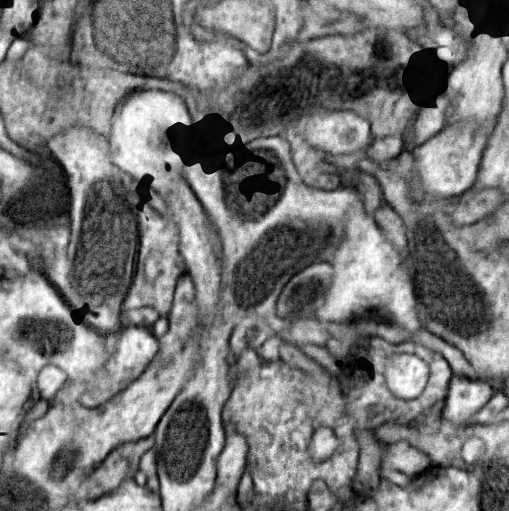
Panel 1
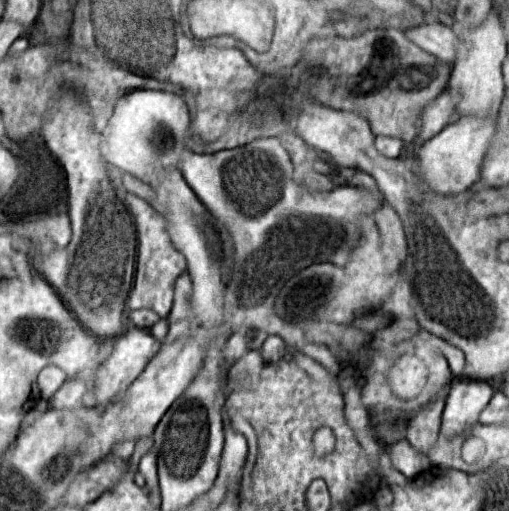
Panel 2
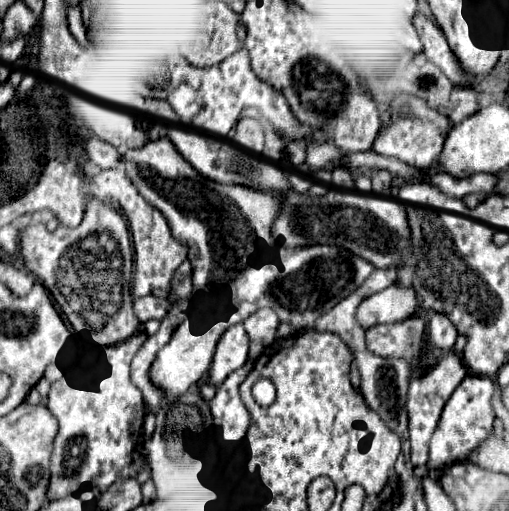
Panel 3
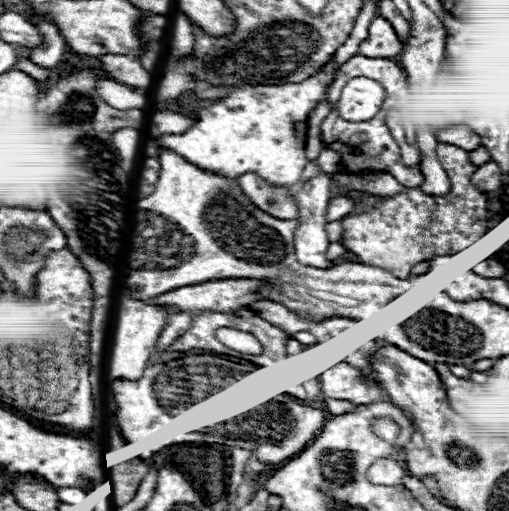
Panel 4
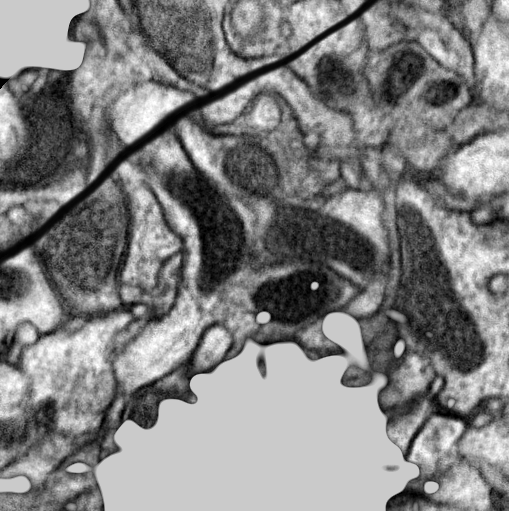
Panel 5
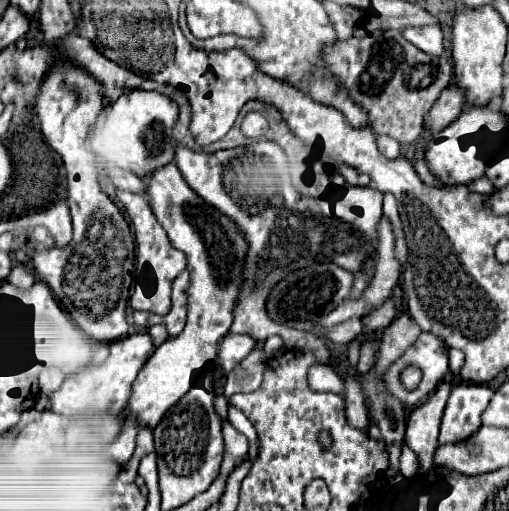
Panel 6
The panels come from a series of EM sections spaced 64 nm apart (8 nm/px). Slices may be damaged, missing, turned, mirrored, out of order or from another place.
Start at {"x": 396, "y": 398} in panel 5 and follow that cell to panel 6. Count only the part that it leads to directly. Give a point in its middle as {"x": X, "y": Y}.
{"x": 429, "y": 353}

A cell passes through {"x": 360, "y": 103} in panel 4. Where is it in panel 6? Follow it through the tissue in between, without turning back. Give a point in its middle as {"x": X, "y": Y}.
{"x": 412, "y": 376}

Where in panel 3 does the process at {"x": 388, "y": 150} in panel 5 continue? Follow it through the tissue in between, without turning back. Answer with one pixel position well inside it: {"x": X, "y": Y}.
{"x": 382, "y": 181}

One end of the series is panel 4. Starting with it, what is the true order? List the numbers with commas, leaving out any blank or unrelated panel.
4, 1, 2, 6, 5, 3

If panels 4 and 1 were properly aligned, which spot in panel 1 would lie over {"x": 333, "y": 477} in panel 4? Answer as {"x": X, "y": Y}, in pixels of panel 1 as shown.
{"x": 45, "y": 333}

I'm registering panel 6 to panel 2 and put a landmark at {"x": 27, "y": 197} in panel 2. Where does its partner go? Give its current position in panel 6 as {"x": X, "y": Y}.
{"x": 27, "y": 197}

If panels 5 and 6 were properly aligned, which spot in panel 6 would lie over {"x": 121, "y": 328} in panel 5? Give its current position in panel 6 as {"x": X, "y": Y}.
{"x": 139, "y": 353}

